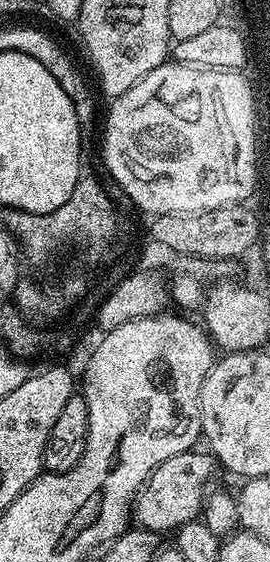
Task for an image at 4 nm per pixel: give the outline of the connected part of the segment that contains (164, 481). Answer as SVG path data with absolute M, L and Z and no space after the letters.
M195 448L186 450L180 456L166 458L164 464L153 467L146 485L138 491L132 507L137 525L144 530L163 532L177 531L178 527L195 521L204 509L204 489L202 485L209 480L216 470L216 459L213 454Z

